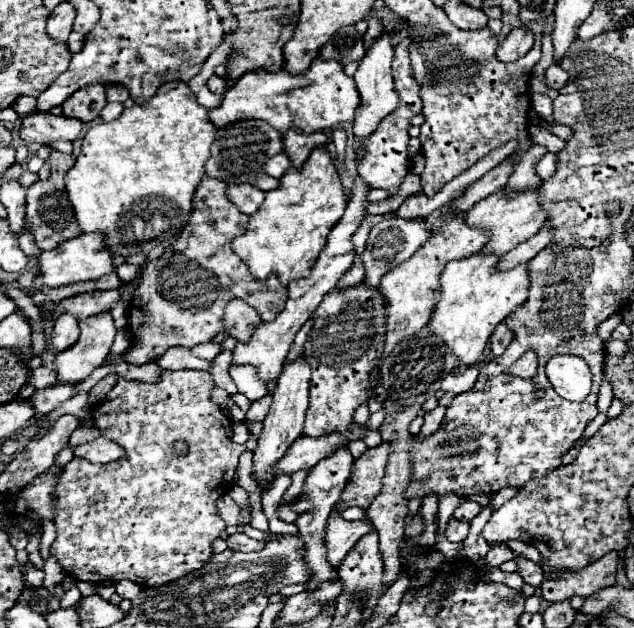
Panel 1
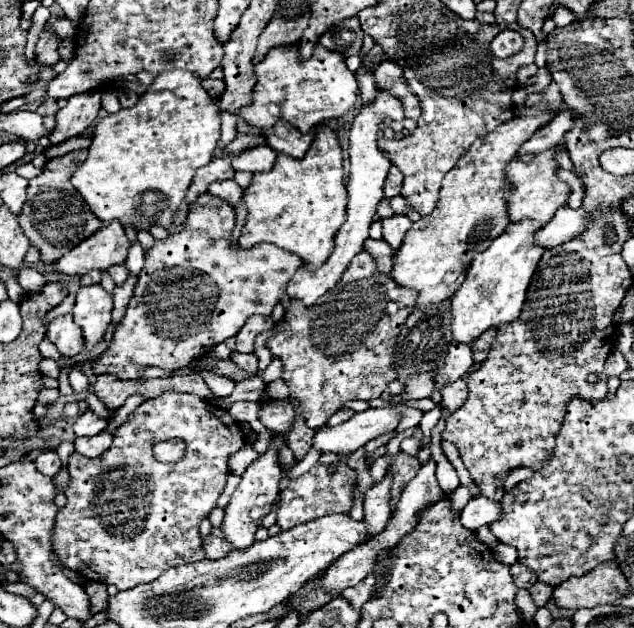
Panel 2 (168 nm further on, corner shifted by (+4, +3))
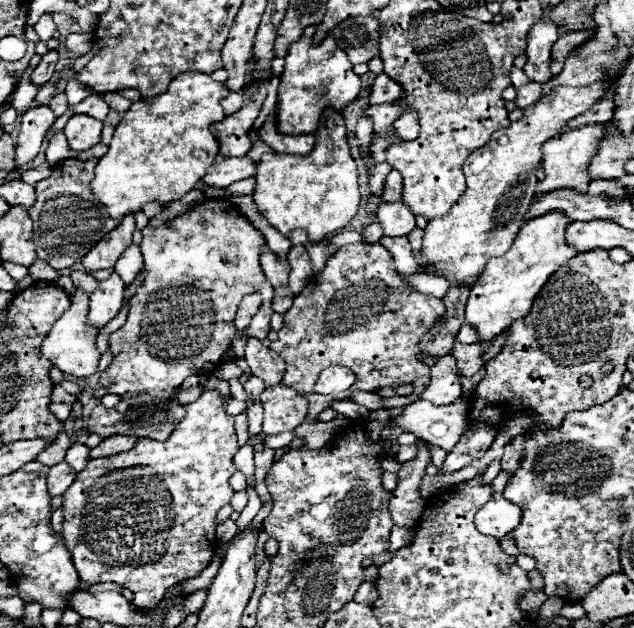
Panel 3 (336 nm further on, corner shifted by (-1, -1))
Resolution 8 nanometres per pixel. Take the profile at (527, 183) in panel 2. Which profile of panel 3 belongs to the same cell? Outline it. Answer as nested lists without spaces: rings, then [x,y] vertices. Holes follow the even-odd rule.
[[[585,124],[575,130],[567,130],[543,144],[543,168],[545,168],[545,180],[537,184],[537,194],[555,190],[555,188],[571,188],[577,192],[587,192],[589,182],[593,180],[589,176],[589,162],[599,150],[599,142],[605,136],[603,124]]]

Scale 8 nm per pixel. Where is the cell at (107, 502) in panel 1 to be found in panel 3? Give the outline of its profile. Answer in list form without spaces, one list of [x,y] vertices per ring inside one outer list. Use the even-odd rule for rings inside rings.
[[[205,392],[197,402],[187,404],[187,416],[179,422],[177,430],[173,432],[173,436],[169,440],[155,442],[155,440],[149,440],[149,438],[141,438],[141,440],[137,440],[137,446],[129,452],[121,452],[121,454],[111,456],[111,458],[101,458],[101,464],[93,464],[93,460],[87,462],[87,466],[77,474],[77,480],[63,494],[63,518],[65,518],[63,520],[63,540],[67,540],[67,550],[71,552],[71,560],[75,564],[75,570],[79,572],[81,582],[85,582],[89,586],[99,584],[99,582],[115,582],[123,588],[129,588],[135,594],[135,606],[155,608],[155,604],[163,598],[165,590],[173,586],[173,582],[193,578],[211,564],[213,546],[215,546],[215,540],[217,540],[217,536],[215,536],[215,528],[217,528],[215,516],[225,504],[229,504],[229,500],[233,496],[233,488],[229,486],[229,478],[235,472],[233,456],[239,450],[233,422],[235,422],[233,416],[225,412],[223,396],[219,392]],[[135,466],[153,466],[153,472],[115,472],[115,470],[123,470],[123,468],[135,468]]]

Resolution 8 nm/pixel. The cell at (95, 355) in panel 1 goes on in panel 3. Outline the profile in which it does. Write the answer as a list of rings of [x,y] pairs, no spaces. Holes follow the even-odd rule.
[[[111,274],[107,280],[99,282],[99,288],[91,292],[91,308],[89,308],[89,324],[95,328],[103,328],[121,308],[125,282],[119,274]]]

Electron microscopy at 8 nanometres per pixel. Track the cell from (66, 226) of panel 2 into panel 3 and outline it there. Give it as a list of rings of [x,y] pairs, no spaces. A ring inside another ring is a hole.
[[[97,158],[61,160],[59,164],[53,166],[51,176],[35,186],[37,200],[29,210],[29,216],[33,220],[33,242],[37,246],[37,256],[55,270],[71,268],[107,232],[111,232],[117,226],[117,220],[107,216],[103,204],[99,204],[89,186],[97,162],[99,162]],[[57,196],[69,196],[69,198],[57,198]]]

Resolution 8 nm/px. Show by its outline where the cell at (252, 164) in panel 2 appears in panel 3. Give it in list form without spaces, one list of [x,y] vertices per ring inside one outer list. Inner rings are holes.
[[[243,156],[243,158],[229,158],[229,160],[221,158],[207,170],[207,174],[203,176],[203,182],[207,186],[227,188],[229,184],[233,184],[237,180],[255,176],[255,170],[257,170],[257,164],[253,164],[247,156]]]

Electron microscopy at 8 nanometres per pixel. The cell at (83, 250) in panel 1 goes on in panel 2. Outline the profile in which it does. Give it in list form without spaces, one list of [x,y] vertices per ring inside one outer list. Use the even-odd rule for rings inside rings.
[[[112,222],[94,232],[94,236],[82,240],[78,248],[66,252],[66,256],[62,256],[62,260],[56,260],[52,268],[58,274],[78,274],[78,276],[84,276],[94,268],[108,270],[124,262],[128,248],[130,242],[124,234],[122,224]]]

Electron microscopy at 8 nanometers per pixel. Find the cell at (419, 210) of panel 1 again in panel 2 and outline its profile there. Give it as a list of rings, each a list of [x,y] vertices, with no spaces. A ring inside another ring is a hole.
[[[394,214],[390,218],[382,218],[382,228],[384,228],[384,240],[396,250],[406,234],[406,230],[412,226],[410,218],[404,214]]]

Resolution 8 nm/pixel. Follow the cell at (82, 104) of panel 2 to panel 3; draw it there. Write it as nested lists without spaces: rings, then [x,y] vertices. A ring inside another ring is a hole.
[[[75,114],[65,126],[69,148],[73,152],[83,152],[93,148],[101,140],[101,128],[103,128],[101,120],[95,120],[85,114]]]

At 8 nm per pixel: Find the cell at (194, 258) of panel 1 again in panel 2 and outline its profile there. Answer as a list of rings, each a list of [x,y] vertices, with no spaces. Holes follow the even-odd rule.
[[[204,192],[192,204],[186,228],[178,234],[172,234],[168,240],[154,242],[154,246],[146,252],[144,268],[138,276],[126,314],[114,332],[112,344],[94,364],[96,376],[110,372],[124,380],[136,380],[140,378],[140,370],[146,366],[158,366],[164,370],[188,366],[192,358],[208,354],[212,346],[234,336],[248,316],[272,314],[274,306],[286,292],[288,280],[300,268],[300,260],[298,256],[292,256],[292,252],[284,252],[282,248],[269,243],[258,244],[252,250],[232,248],[228,238],[234,224],[234,208],[230,208],[222,198]]]

